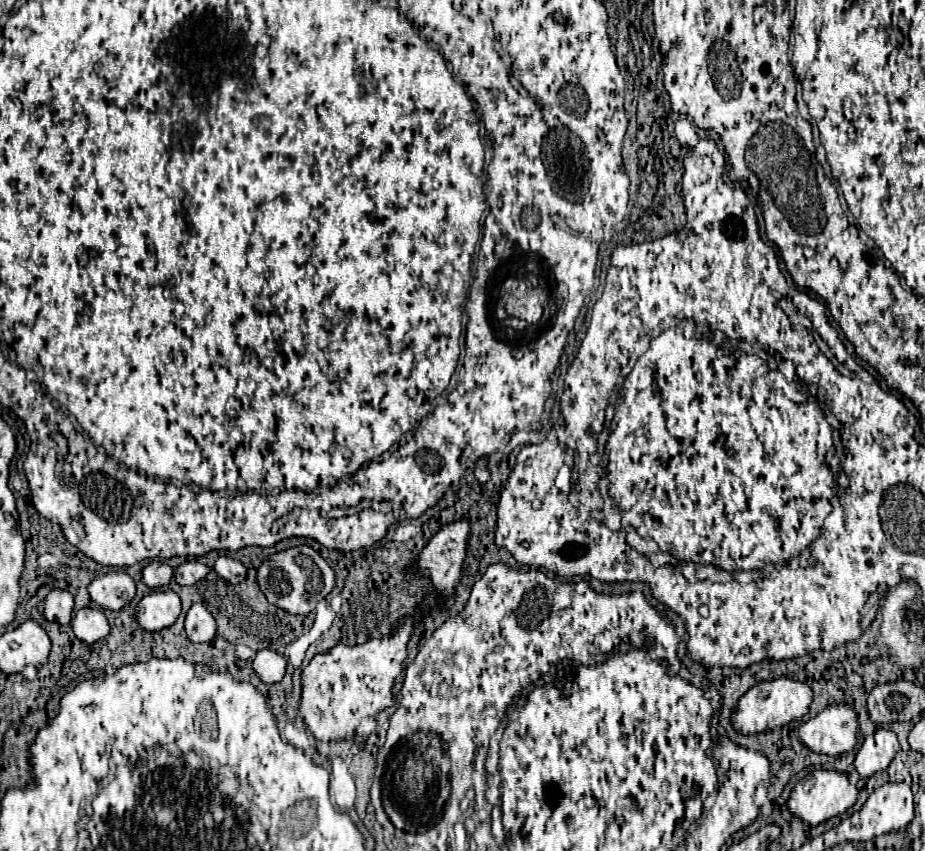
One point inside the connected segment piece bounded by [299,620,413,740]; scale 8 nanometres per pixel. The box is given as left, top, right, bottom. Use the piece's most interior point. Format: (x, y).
(340, 688)

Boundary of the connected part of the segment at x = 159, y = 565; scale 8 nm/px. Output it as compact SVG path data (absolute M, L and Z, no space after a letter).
M153 560L143 568L143 582L149 588L161 588L161 586L169 584L171 578L173 578L173 568L167 562Z

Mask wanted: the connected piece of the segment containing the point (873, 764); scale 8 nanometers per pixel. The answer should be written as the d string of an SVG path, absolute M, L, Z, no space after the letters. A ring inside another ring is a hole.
M879 728L873 736L867 736L863 740L863 746L859 748L853 764L861 778L869 778L881 770L887 770L887 766L893 762L897 754L899 754L897 734L893 730Z

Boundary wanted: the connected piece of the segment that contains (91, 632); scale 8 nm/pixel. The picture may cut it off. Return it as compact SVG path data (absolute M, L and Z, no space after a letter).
M81 608L73 620L71 620L71 626L73 626L73 632L79 640L87 642L87 644L93 644L105 636L109 636L111 632L111 626L109 626L109 620L107 616L103 614L103 610L99 608Z

